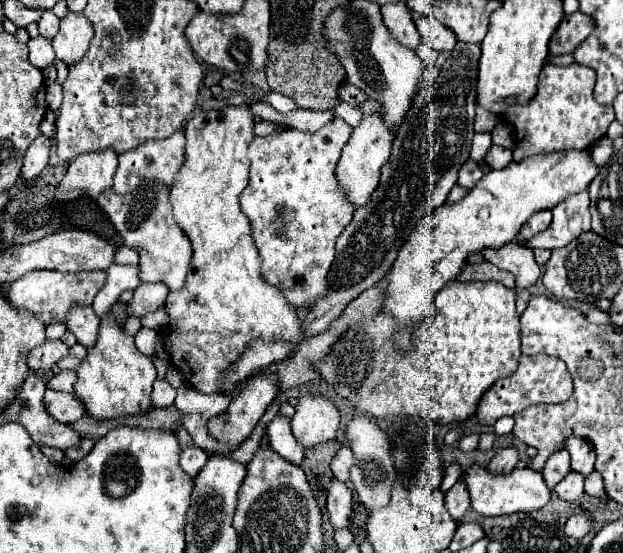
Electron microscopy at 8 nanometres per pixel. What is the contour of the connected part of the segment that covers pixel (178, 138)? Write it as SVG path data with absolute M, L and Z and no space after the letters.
M177 129L173 135L165 139L151 139L139 145L137 149L131 149L127 153L119 153L119 169L115 173L115 183L113 189L117 193L127 193L135 189L143 179L161 179L161 183L171 185L175 173L183 165L183 149L185 149L185 133L183 129Z

